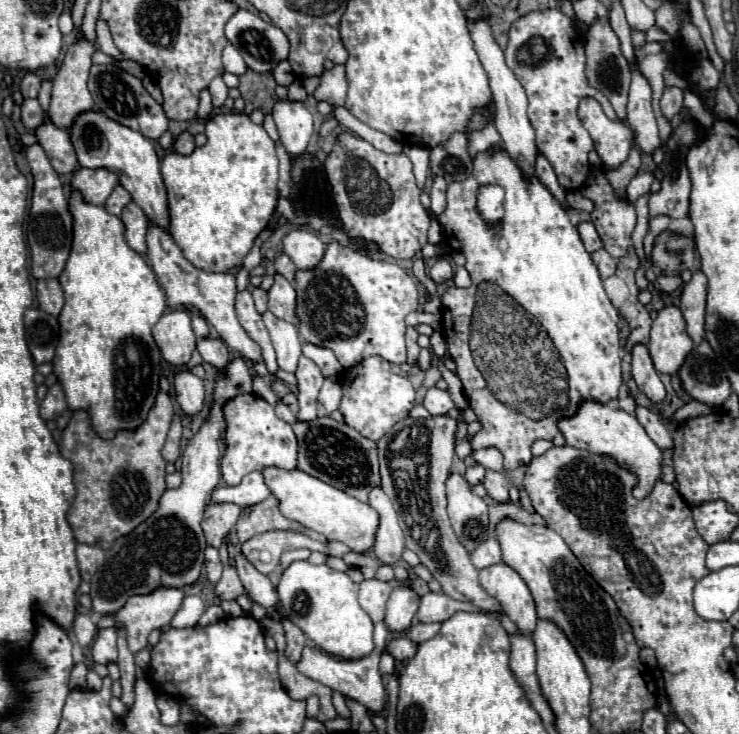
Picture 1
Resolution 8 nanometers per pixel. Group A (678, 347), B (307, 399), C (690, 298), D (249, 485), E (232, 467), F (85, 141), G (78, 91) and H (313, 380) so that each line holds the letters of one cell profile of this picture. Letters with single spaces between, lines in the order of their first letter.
A
B H
C
D
E
F
G

